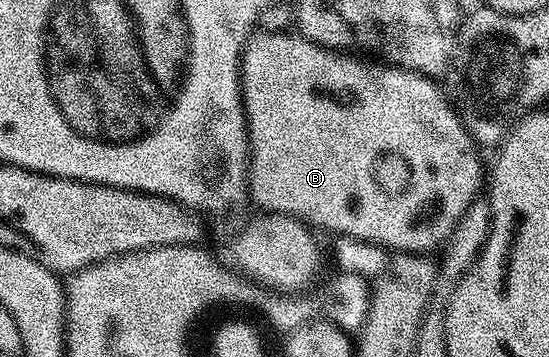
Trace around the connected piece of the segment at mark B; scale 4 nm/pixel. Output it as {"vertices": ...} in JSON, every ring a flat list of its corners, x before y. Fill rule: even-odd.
{"vertices":[[296,33,267,35,250,34,241,52,239,86,245,109,245,121,249,128,249,174,247,176,247,195,261,206,260,210,274,215,292,215,302,223,325,231,333,231,334,236,346,235,363,242,376,243,393,253,433,253,437,246,448,240,455,225,467,213,467,205,482,194,481,159,477,156,479,147,468,135,462,116,453,112,454,104,436,87,432,78,420,75,417,71,404,71,394,65,382,66,380,62,368,63,356,59,345,51,328,51]]}

